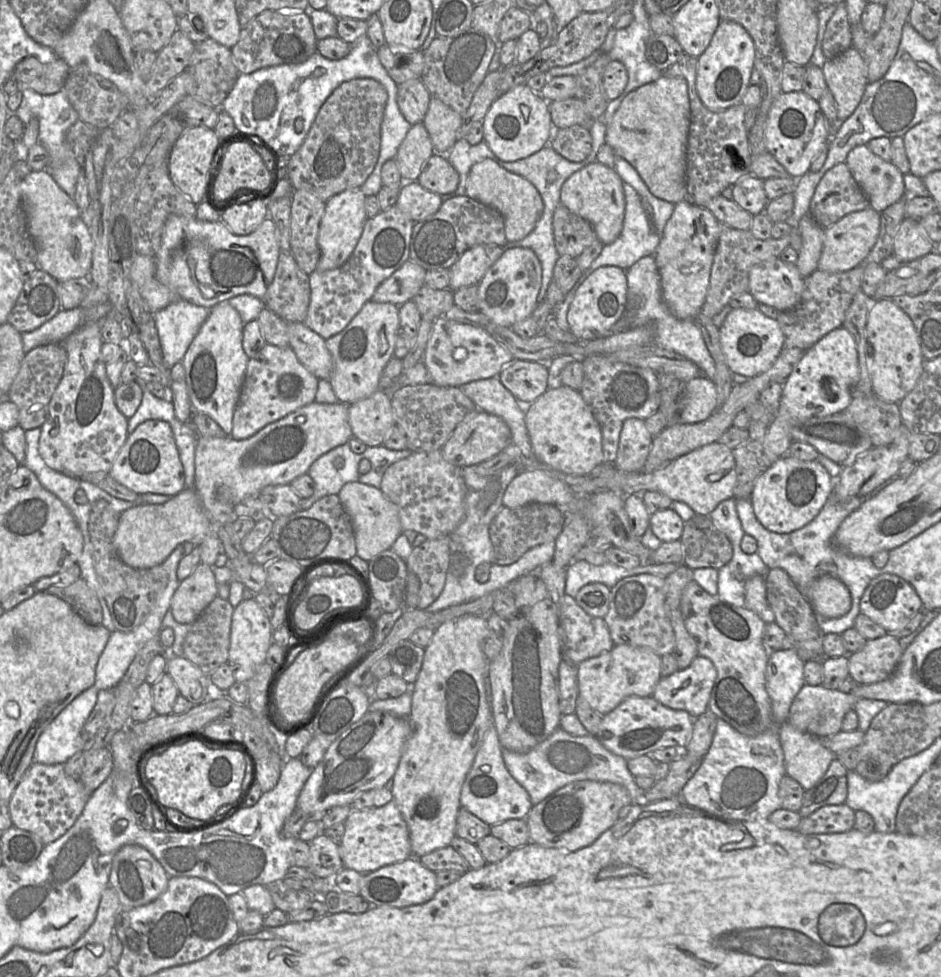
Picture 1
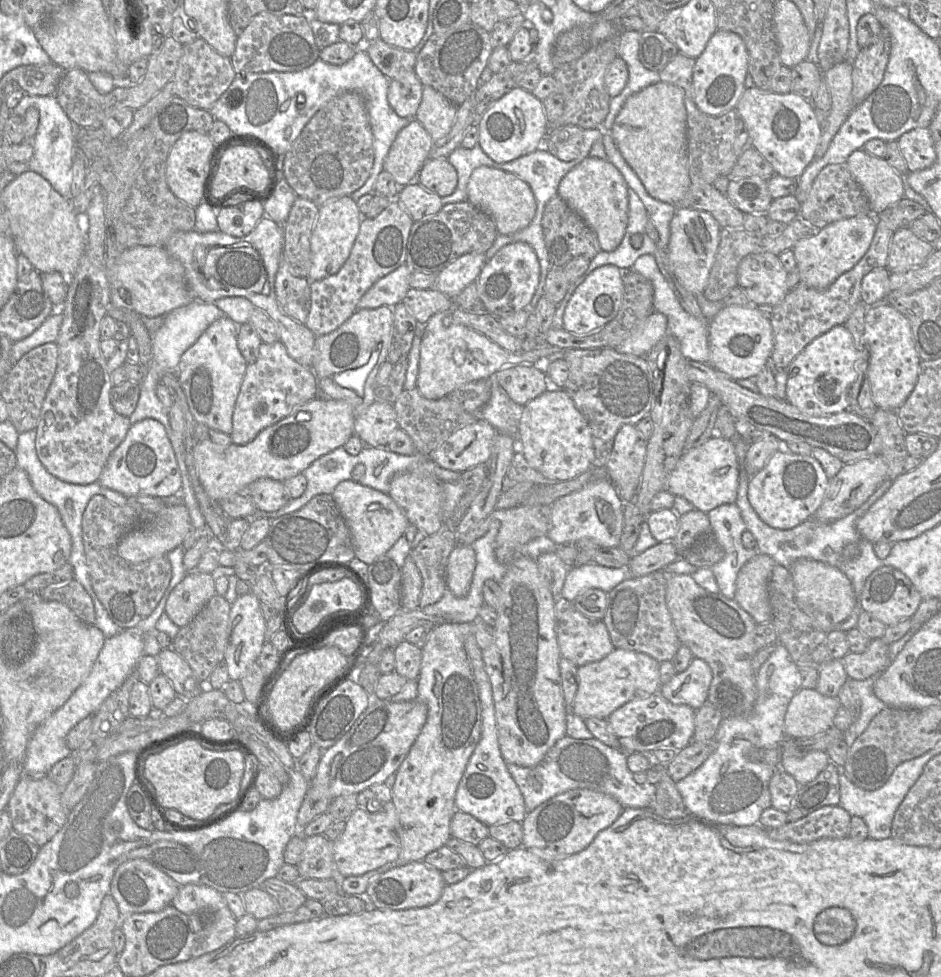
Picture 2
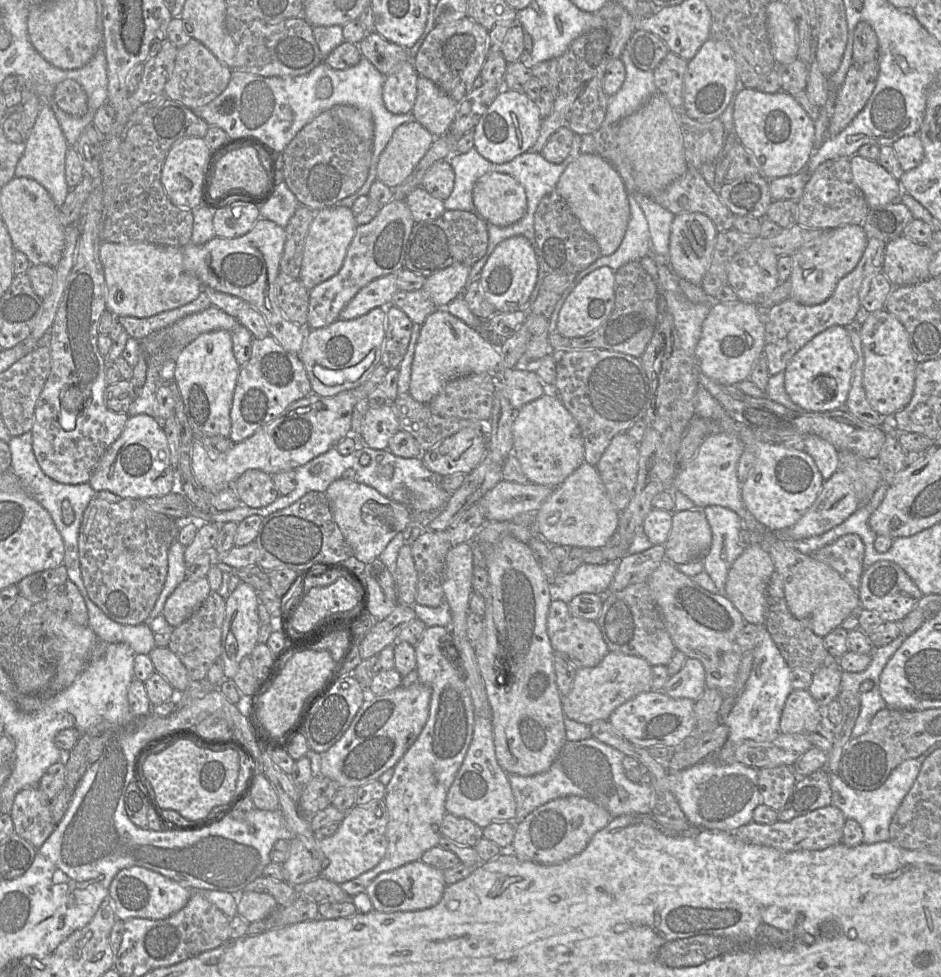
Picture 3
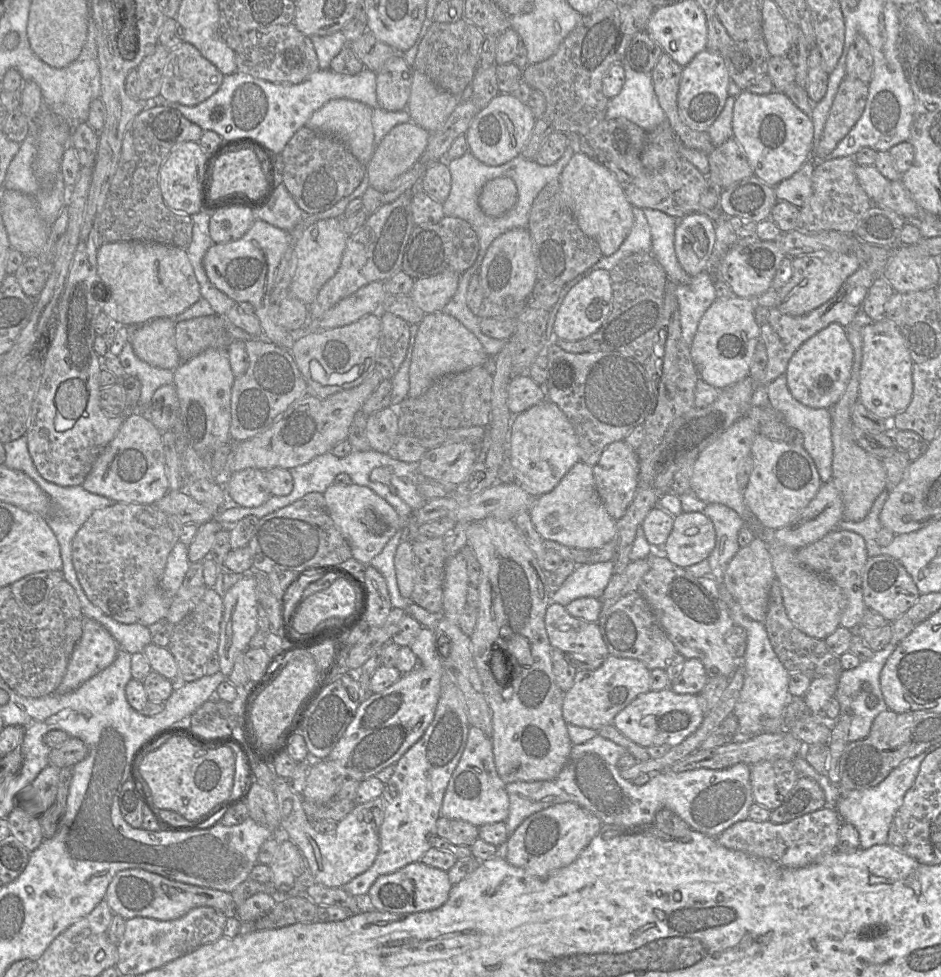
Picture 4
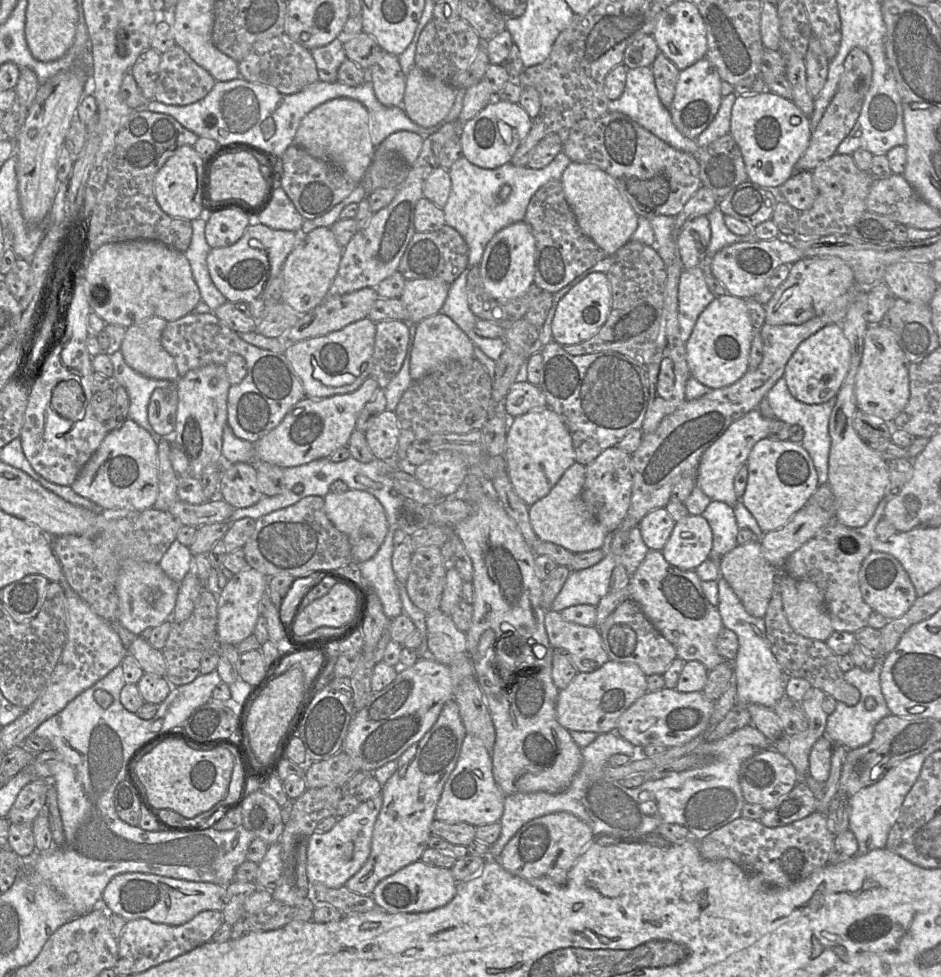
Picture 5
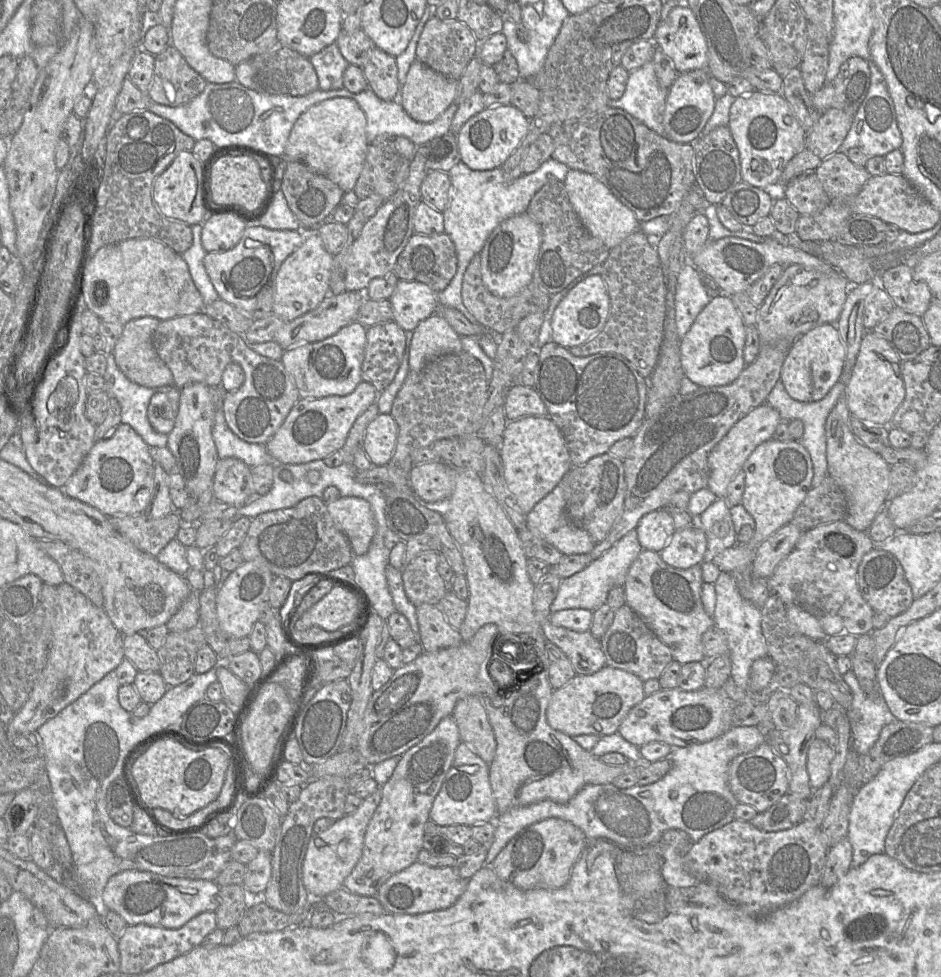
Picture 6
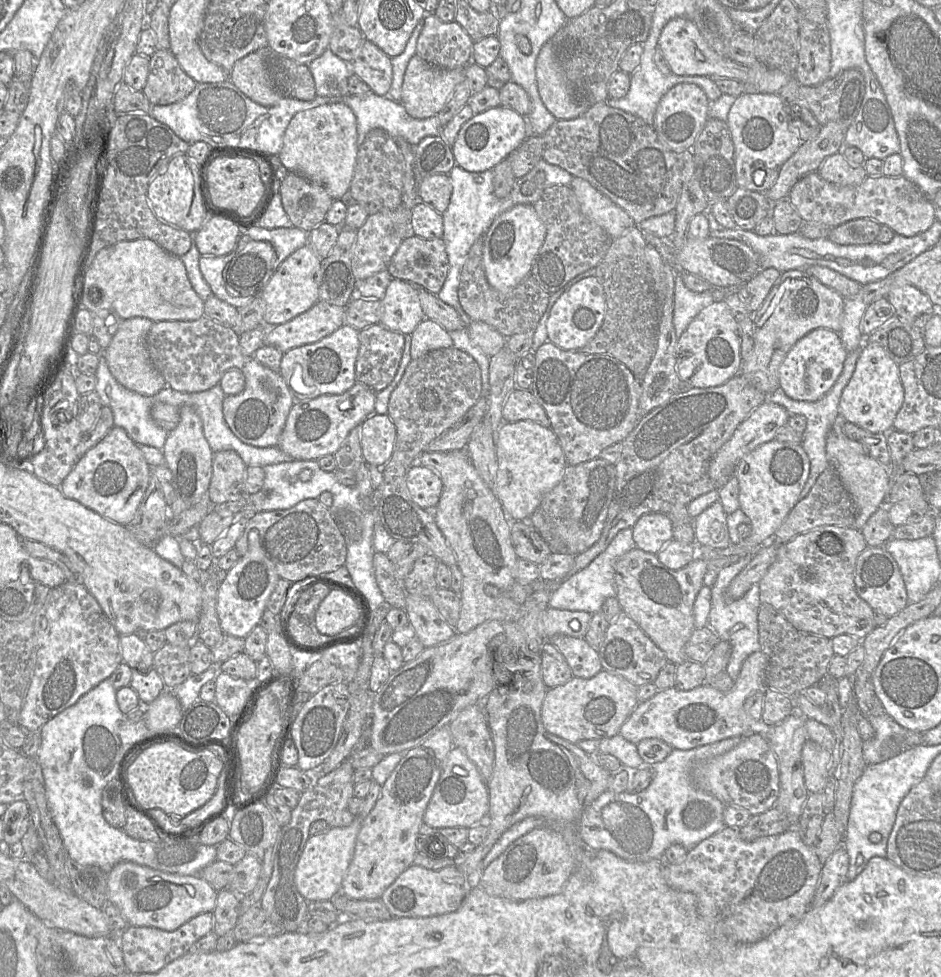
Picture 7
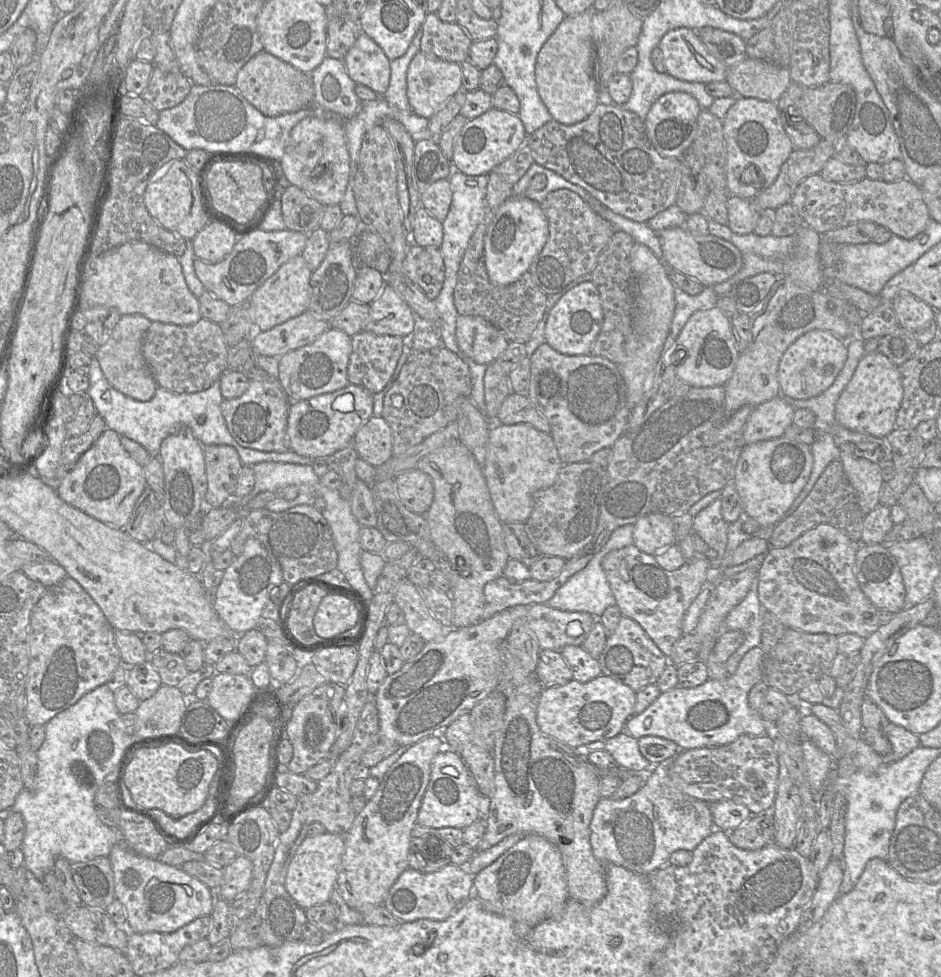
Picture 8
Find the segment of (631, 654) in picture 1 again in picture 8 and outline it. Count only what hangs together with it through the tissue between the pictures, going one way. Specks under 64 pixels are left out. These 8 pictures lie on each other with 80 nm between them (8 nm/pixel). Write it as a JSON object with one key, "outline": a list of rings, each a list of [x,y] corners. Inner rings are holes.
{"outline":[[[603,674],[585,683],[571,679],[562,686],[543,688],[538,700],[536,721],[542,733],[575,749],[591,742],[606,741],[621,733],[626,721],[633,715],[635,703],[636,692],[629,686]]]}

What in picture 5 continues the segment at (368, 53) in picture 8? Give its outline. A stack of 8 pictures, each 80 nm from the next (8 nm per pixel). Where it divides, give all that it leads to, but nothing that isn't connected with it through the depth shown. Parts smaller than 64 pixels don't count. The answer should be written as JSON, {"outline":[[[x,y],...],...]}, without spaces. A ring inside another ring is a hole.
{"outline":[[[384,52],[367,72],[378,101],[387,107],[402,106],[406,88],[406,76],[401,70],[398,56]]]}

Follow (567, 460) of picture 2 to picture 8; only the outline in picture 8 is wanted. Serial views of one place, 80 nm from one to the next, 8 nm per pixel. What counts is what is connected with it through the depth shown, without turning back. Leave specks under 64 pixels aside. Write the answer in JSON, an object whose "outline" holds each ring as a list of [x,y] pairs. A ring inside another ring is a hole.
{"outline":[[[526,423],[491,429],[482,468],[498,519],[502,523],[525,523],[534,508],[533,495],[552,486],[563,465],[550,433]]]}

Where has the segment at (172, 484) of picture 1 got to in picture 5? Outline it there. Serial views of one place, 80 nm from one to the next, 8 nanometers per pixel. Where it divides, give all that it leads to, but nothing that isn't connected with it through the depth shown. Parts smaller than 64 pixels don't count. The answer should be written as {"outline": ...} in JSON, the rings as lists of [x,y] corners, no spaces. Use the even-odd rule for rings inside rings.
{"outline":[[[127,419],[120,428],[107,433],[71,487],[74,492],[96,503],[102,509],[144,510],[153,507],[158,496],[158,442],[135,421]]]}

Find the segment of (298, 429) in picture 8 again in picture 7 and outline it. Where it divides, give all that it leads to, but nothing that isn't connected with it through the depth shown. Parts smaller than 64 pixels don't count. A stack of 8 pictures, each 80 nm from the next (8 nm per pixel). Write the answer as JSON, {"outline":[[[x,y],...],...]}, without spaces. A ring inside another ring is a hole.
{"outline":[[[357,382],[342,394],[322,394],[309,400],[295,400],[286,419],[278,447],[289,454],[294,460],[317,460],[322,456],[334,454],[345,441],[349,432],[362,424],[371,414],[375,413],[376,392],[368,385]],[[346,399],[352,401],[352,408],[340,410],[338,404]]]}

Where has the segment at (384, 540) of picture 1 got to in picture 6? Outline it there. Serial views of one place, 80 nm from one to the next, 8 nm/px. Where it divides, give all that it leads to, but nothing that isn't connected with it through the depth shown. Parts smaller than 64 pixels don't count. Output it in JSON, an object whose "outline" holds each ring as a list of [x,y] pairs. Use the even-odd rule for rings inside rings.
{"outline":[[[340,496],[325,503],[334,523],[348,538],[353,555],[365,554],[376,532],[369,502],[359,497]]]}

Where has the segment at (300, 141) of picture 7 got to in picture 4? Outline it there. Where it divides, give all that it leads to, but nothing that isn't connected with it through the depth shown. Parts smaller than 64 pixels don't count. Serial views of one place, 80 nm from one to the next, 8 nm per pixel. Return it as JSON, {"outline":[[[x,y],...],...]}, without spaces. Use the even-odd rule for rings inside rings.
{"outline":[[[345,98],[332,99],[315,111],[305,125],[341,140],[361,164],[367,165],[370,162],[375,150],[375,142],[372,111],[366,104]]]}

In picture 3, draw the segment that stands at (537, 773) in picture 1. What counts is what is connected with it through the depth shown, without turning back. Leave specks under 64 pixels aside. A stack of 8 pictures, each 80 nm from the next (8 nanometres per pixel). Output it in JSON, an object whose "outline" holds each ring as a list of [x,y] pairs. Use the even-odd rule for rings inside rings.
{"outline":[[[596,738],[566,741],[551,767],[532,776],[508,774],[516,801],[515,824],[538,807],[558,798],[579,796],[606,809],[612,818],[629,814],[650,814],[654,807],[655,789],[649,785],[634,783],[626,777],[621,751],[600,742]]]}

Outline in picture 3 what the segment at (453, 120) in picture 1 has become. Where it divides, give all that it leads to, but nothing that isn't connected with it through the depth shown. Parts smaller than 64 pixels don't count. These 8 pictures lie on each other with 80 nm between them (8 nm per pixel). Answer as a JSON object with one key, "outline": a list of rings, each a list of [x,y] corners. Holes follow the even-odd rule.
{"outline":[[[418,77],[417,97],[411,113],[435,138],[449,131],[458,105],[459,102],[444,93],[431,80]]]}

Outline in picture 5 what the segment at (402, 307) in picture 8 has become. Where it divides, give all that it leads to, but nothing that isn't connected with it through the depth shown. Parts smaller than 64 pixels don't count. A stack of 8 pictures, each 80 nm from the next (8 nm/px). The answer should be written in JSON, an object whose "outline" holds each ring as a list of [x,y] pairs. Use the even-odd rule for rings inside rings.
{"outline":[[[436,278],[407,280],[399,297],[408,312],[408,324],[441,312],[450,284]]]}

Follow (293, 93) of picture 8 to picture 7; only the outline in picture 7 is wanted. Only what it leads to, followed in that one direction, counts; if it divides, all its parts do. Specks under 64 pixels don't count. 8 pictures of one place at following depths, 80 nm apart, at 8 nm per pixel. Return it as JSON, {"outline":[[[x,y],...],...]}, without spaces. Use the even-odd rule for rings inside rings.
{"outline":[[[267,51],[252,52],[237,61],[229,80],[252,101],[271,107],[278,103],[282,95],[275,89],[270,78]]]}

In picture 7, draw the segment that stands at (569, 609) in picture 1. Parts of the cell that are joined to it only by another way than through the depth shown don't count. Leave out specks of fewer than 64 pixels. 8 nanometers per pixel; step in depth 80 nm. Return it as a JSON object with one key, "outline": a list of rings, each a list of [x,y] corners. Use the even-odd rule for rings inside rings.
{"outline":[[[555,635],[549,640],[563,655],[573,677],[589,679],[602,670],[599,653],[583,638]]]}

